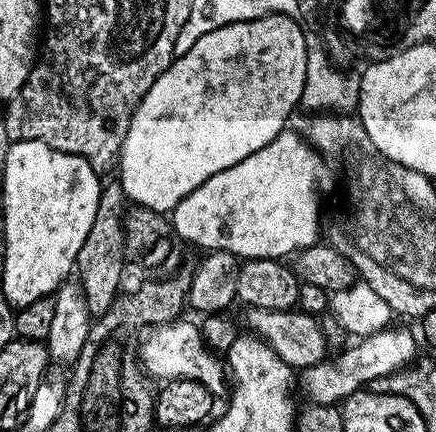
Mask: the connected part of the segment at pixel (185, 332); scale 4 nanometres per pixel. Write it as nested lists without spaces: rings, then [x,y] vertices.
[[[177,319],[171,323],[160,323],[151,326],[142,336],[138,361],[142,369],[151,377],[160,381],[171,379],[199,380],[215,396],[228,389],[228,373],[223,360],[202,339],[202,332],[197,322]]]

